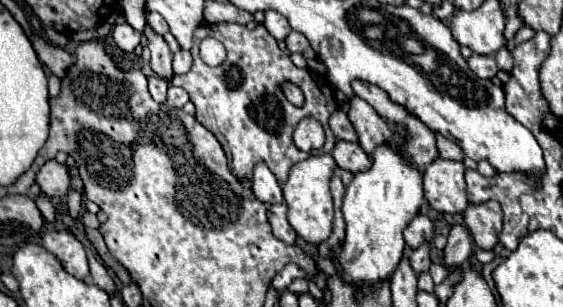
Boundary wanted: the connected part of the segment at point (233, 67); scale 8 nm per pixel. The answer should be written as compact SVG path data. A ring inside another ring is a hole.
M209 24L207 28L199 28L195 34L191 54L191 72L183 76L173 76L171 82L189 92L189 98L197 108L195 118L203 122L209 132L213 132L226 154L232 173L239 180L251 180L253 168L259 162L265 162L267 168L277 176L277 180L285 184L291 166L309 156L293 144L293 130L297 122L305 116L313 116L315 120L319 120L327 134L327 144L321 150L317 150L317 154L327 154L333 150L337 138L329 128L329 118L333 112L339 110L339 104L331 84L325 76L309 68L297 68L289 60L289 56L279 50L275 38L267 34L267 28L263 24L259 24L253 30L247 30L239 24ZM205 34L221 40L227 48L225 64L211 68L201 60L199 38ZM285 80L291 80L303 90L305 104L301 108L289 104L281 88L277 86L277 82ZM219 128L223 130L223 134L219 132Z

